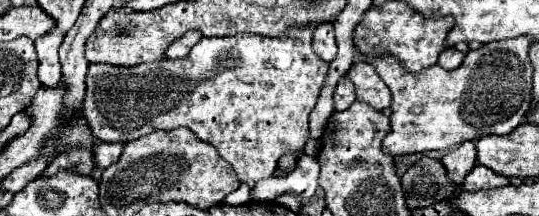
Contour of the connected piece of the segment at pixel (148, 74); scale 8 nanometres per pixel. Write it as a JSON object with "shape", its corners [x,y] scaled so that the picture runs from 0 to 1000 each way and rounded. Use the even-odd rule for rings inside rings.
{"shape":[[[545,120],[512,176],[475,157],[375,176],[341,278],[252,306],[171,287],[152,537],[189,657],[234,667],[286,602],[349,583],[430,759],[449,843],[501,824],[523,713],[564,685],[571,528],[609,333],[609,287],[579,231],[583,130]]]}

